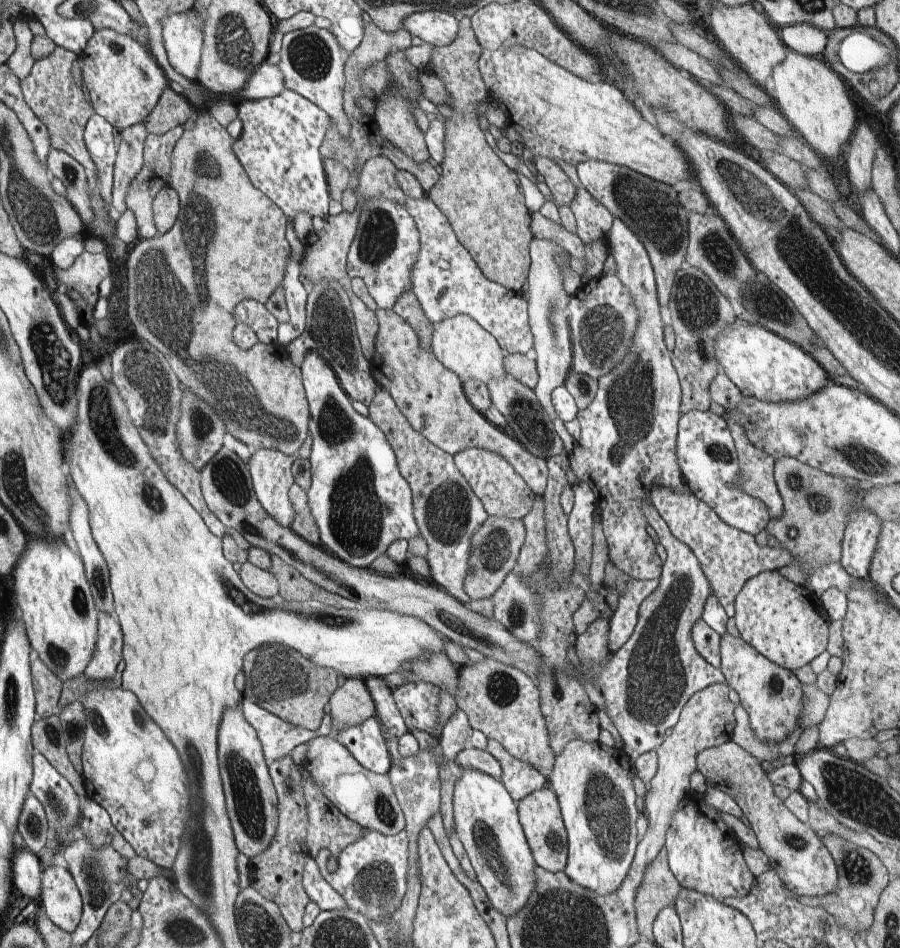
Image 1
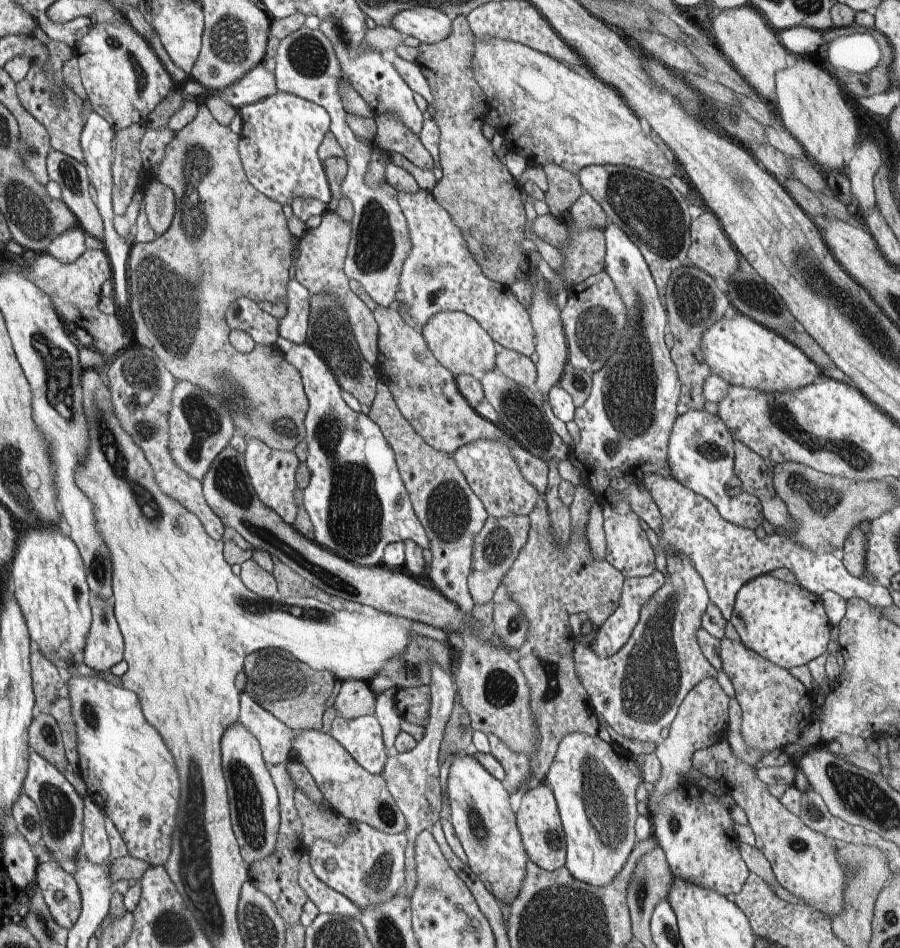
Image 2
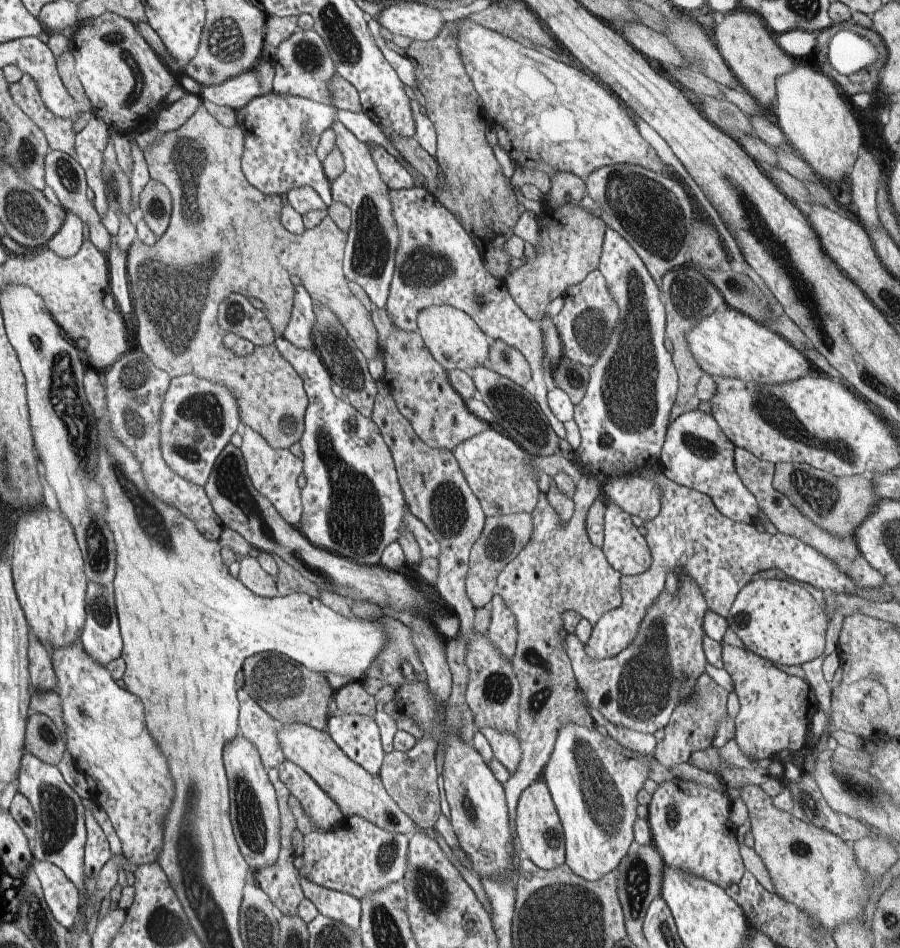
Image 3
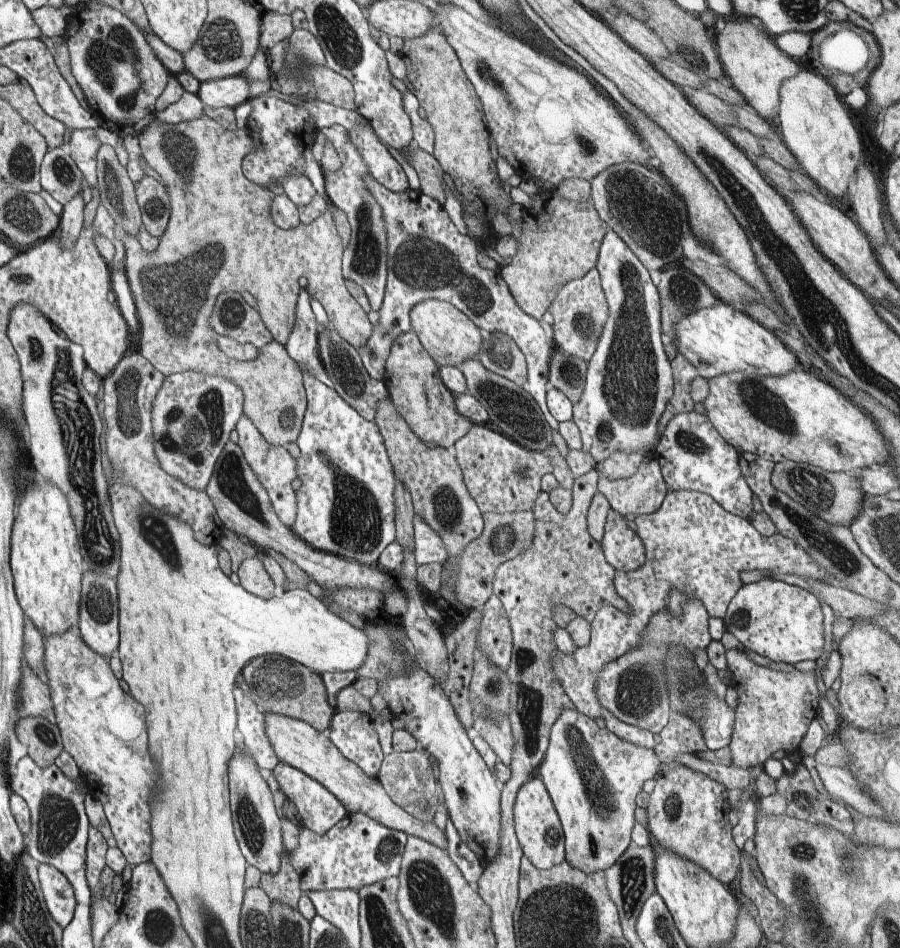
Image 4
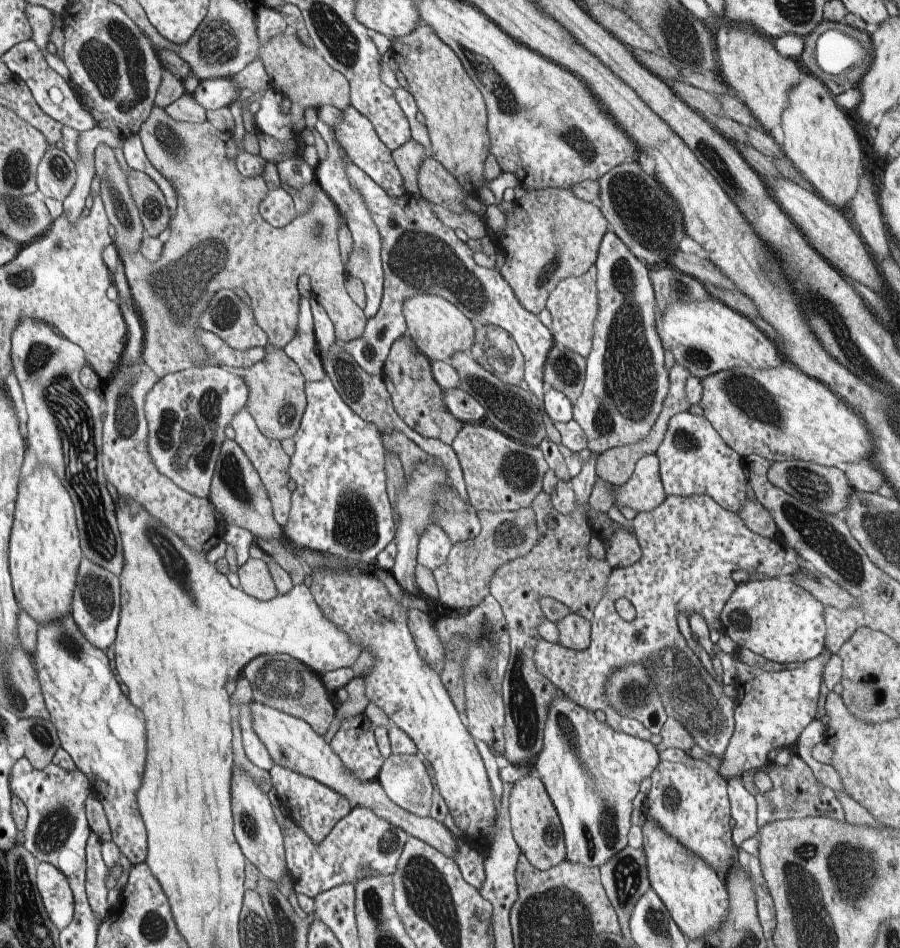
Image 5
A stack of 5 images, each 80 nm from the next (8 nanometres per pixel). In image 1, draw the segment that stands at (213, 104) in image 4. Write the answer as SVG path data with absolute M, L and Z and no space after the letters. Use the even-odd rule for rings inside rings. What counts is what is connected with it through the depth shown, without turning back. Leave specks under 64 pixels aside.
M264 61L248 78L247 84L238 95L246 100L260 100L278 96L285 89L280 67Z

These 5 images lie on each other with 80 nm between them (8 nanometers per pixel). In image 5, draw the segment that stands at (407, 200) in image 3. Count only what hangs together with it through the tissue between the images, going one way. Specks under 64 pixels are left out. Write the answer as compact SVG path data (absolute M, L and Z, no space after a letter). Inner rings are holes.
M348 159L344 170L350 186L362 194L364 204L370 210L372 220L378 228L384 285L378 313L367 320L368 324L360 338L346 342L341 347L354 358L364 372L374 376L383 375L384 362L392 344L406 333L406 320L402 312L404 300L425 293L442 296L470 321L483 326L504 328L512 336L526 365L523 380L528 383L528 391L544 408L544 364L546 354L552 349L554 341L550 330L542 324L540 318L520 304L501 272L482 268L474 262L470 246L462 242L454 230L450 230L436 218L425 199L424 202L418 202L409 192L400 198L388 196L370 176L364 174ZM458 256L462 256L464 262Z

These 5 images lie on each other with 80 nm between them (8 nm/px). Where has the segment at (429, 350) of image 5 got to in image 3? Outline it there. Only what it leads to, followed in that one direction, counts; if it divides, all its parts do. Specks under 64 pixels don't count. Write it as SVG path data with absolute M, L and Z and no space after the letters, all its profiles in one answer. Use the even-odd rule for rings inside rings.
M432 305L419 312L417 325L430 354L448 373L455 370L471 373L477 366L487 366L492 340L463 310L450 305Z

